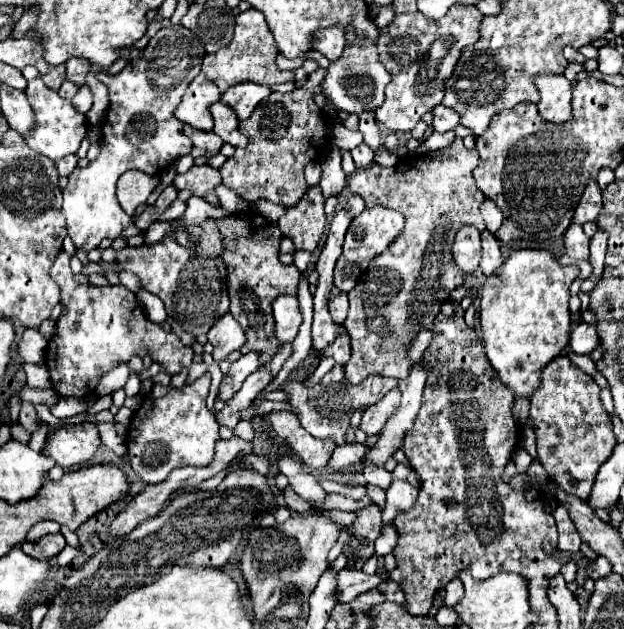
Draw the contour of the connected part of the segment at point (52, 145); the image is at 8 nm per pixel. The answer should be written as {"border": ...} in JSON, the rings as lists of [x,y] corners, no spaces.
{"border":[[[32,65],[24,67],[22,75],[28,81],[28,87],[26,87],[28,101],[30,101],[32,109],[36,111],[36,127],[32,129],[32,135],[28,135],[28,139],[26,139],[28,147],[32,147],[36,153],[42,153],[42,155],[50,157],[52,161],[56,161],[60,157],[66,157],[70,153],[76,153],[80,143],[86,137],[86,131],[88,131],[86,115],[80,113],[68,99],[60,99],[58,91],[52,91],[48,87],[44,87],[36,67],[32,67]]]}

